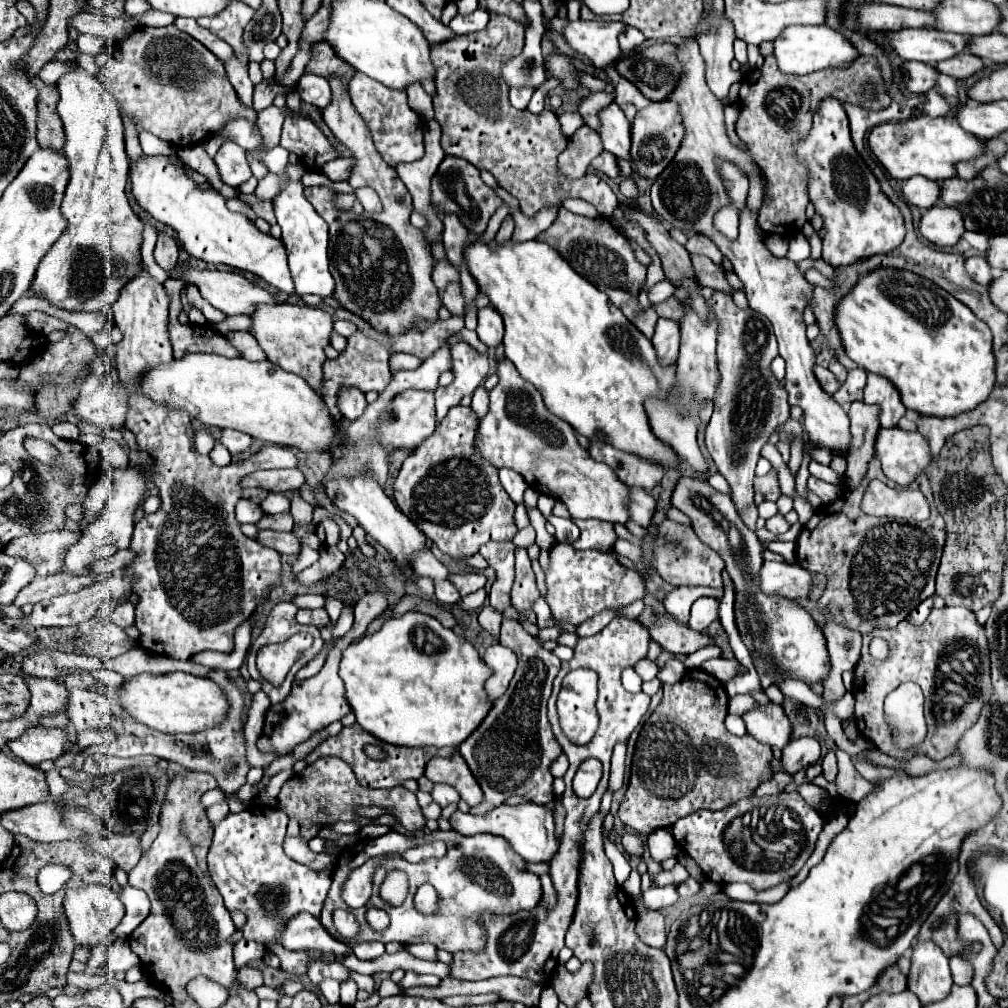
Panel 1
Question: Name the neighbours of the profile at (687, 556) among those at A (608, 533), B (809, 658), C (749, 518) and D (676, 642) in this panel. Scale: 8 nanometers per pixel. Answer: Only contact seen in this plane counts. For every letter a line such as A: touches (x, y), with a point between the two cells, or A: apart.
A: apart
B: touches (708, 545)
C: apart
D: apart

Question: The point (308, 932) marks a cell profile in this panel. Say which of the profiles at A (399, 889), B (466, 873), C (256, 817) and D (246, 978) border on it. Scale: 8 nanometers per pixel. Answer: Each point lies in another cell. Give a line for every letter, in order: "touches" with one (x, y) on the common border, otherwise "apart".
A: apart
B: touches (327, 930)
C: touches (294, 916)
D: apart

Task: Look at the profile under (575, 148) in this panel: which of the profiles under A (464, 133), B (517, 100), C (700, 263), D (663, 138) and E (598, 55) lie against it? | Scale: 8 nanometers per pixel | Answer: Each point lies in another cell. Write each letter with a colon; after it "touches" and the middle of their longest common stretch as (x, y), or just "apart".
A: touches (561, 171)
B: apart
C: apart
D: apart
E: apart

